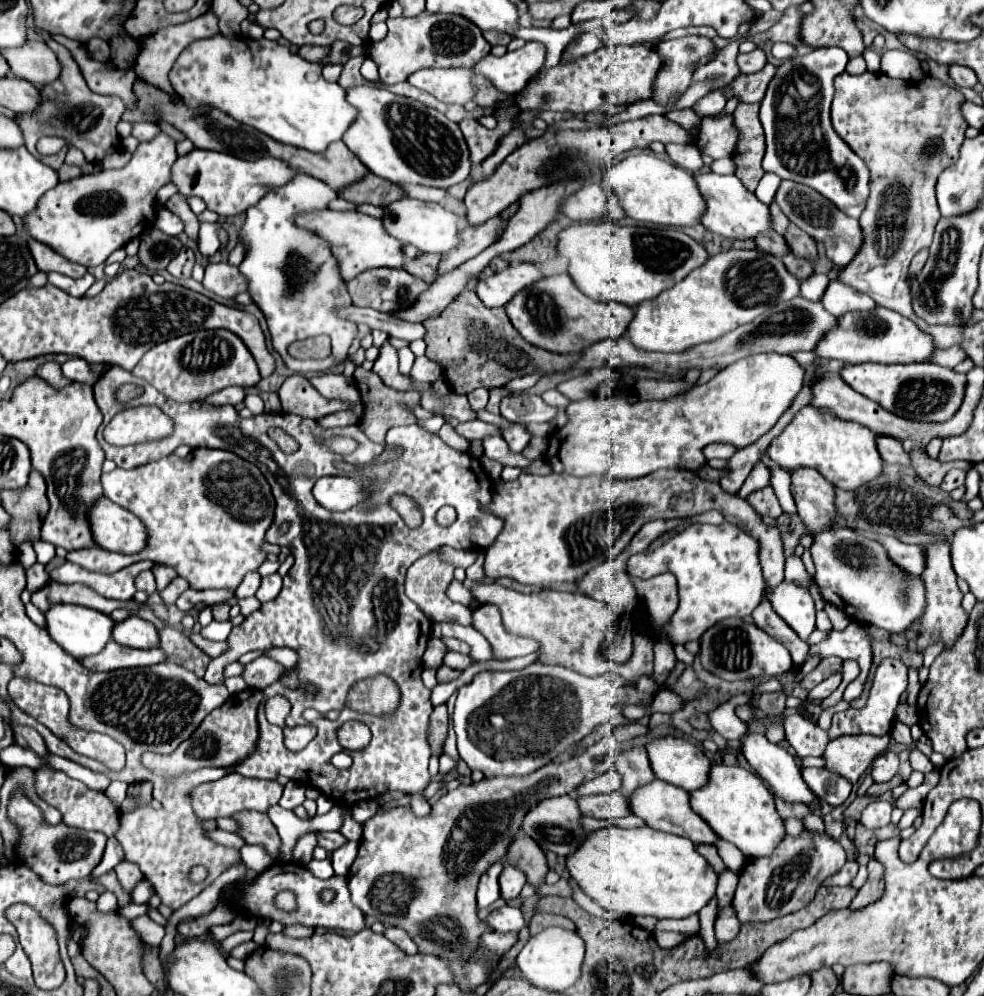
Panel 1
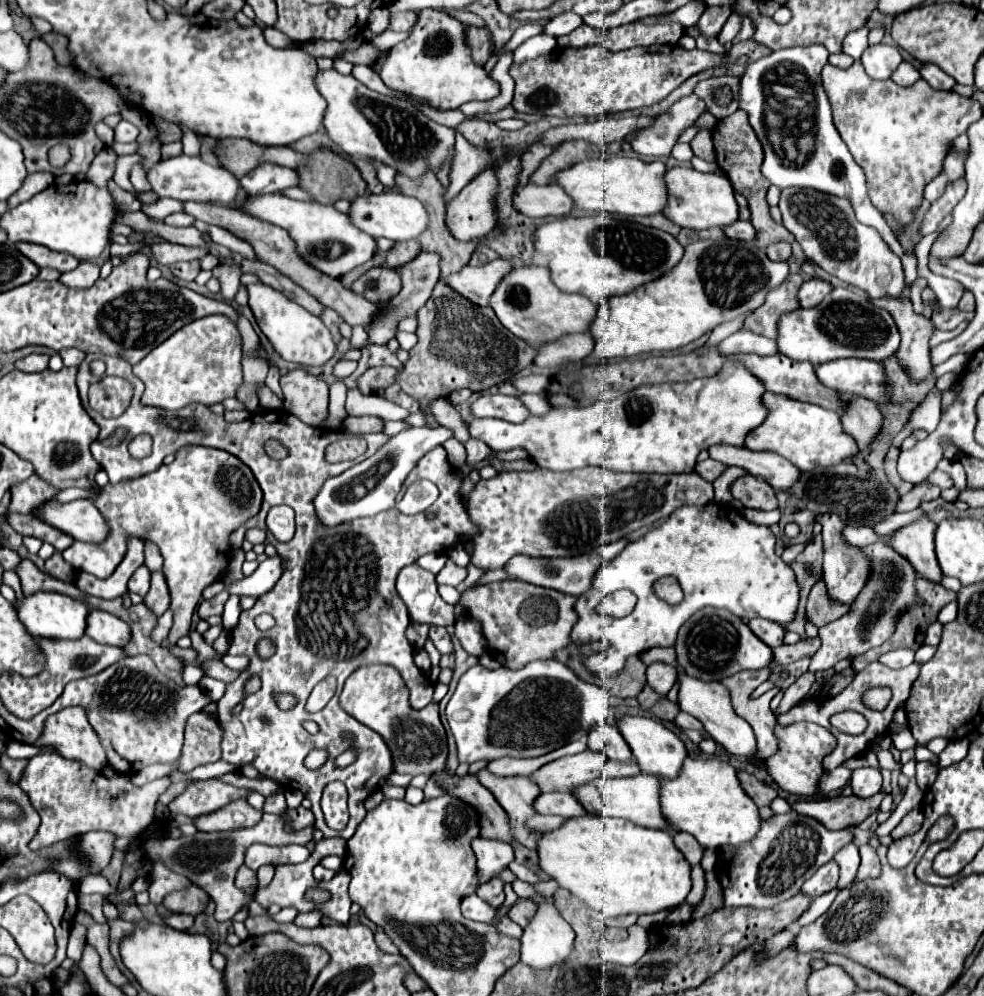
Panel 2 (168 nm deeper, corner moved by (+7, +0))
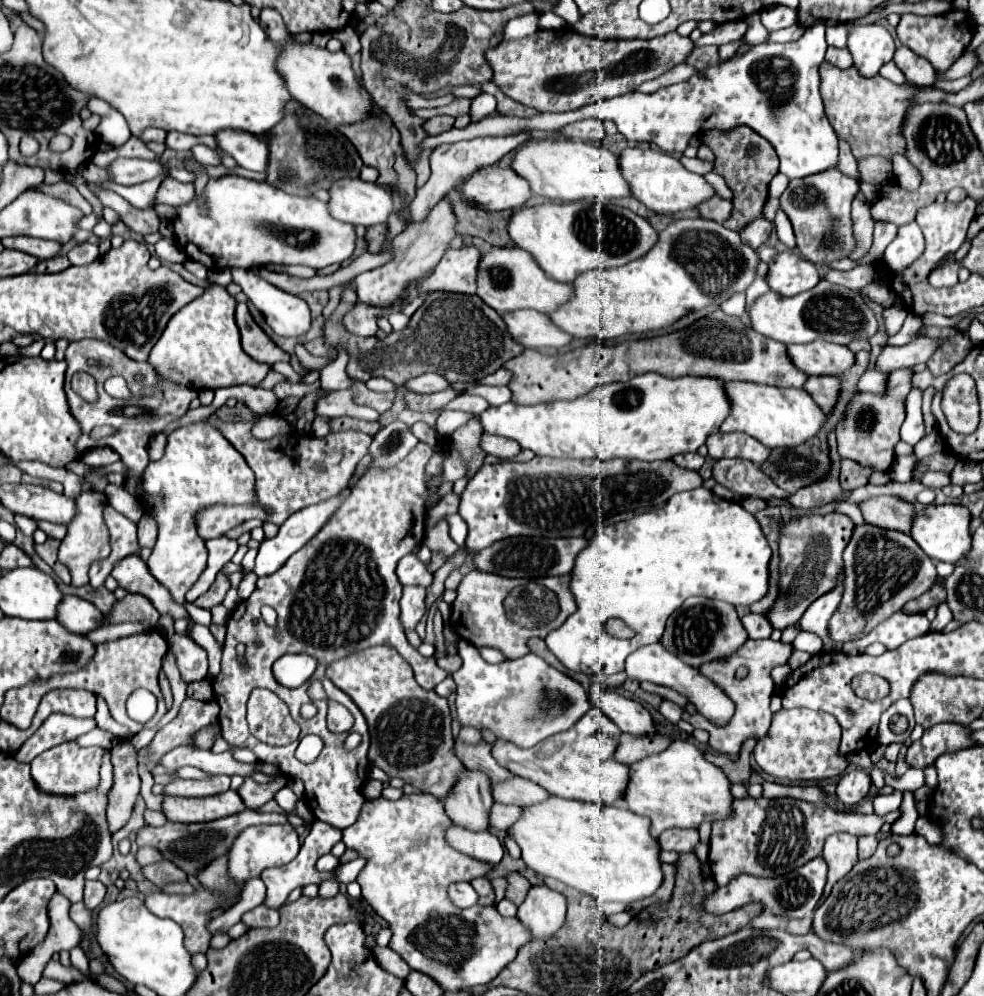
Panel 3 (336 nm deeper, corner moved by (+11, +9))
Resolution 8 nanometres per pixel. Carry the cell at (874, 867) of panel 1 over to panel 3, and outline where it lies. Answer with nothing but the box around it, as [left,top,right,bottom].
[859,836,879,858]

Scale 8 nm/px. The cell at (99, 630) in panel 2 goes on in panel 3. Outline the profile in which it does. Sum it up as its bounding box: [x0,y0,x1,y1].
[57,596,101,634]

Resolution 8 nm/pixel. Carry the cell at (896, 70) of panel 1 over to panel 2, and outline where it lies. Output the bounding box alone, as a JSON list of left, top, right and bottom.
[861,43,901,79]

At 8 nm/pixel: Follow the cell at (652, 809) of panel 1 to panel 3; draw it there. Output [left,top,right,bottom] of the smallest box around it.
[491,726,629,806]

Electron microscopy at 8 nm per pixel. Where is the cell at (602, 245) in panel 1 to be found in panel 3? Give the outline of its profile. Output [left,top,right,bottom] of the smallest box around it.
[509,200,657,282]

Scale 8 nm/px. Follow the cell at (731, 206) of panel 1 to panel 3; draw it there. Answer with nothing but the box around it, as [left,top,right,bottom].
[619,148,715,214]

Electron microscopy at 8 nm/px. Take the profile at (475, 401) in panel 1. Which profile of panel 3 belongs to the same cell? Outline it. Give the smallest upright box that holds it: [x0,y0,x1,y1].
[405,374,449,394]

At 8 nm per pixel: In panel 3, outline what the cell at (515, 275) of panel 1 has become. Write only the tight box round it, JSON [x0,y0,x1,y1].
[419,246,481,296]

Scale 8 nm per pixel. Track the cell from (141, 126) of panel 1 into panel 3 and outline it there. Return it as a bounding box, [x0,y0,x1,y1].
[87,98,131,146]

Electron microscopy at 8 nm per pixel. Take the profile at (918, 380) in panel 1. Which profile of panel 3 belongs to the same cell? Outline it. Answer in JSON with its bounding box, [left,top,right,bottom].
[787,342,855,376]

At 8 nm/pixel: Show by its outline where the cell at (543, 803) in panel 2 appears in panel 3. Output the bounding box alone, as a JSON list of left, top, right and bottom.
[491,776,549,808]

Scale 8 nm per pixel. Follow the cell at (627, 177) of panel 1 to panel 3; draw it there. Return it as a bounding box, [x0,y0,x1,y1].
[509,138,629,200]

